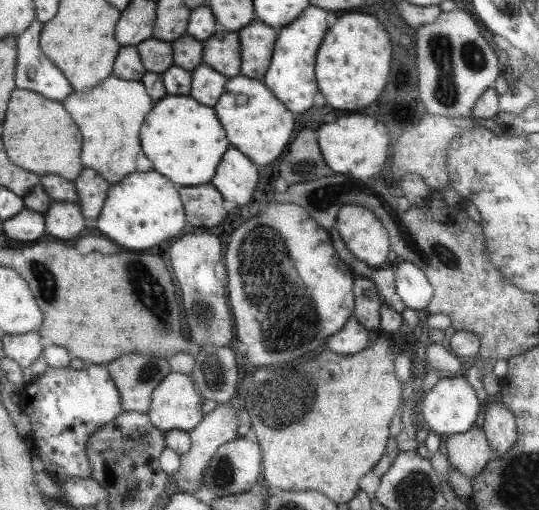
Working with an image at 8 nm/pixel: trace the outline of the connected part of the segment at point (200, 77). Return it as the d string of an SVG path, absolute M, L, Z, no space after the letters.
M202 63L192 70L192 89L189 95L198 99L198 103L206 103L208 107L212 107L222 95L226 80L209 65Z

